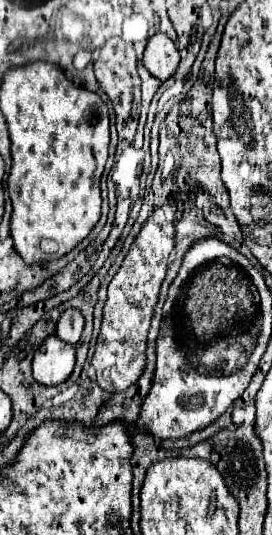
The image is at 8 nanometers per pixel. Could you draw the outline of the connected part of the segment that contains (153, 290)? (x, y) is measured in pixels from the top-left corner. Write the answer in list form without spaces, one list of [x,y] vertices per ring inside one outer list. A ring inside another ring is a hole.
[[[155,209],[147,223],[135,237],[131,251],[127,253],[123,265],[109,283],[109,295],[103,311],[101,333],[97,339],[97,351],[93,355],[93,367],[97,371],[97,383],[101,389],[115,393],[131,387],[147,363],[147,337],[153,317],[155,303],[159,299],[161,283],[167,275],[169,253],[175,247],[173,223],[165,219],[163,209]]]

